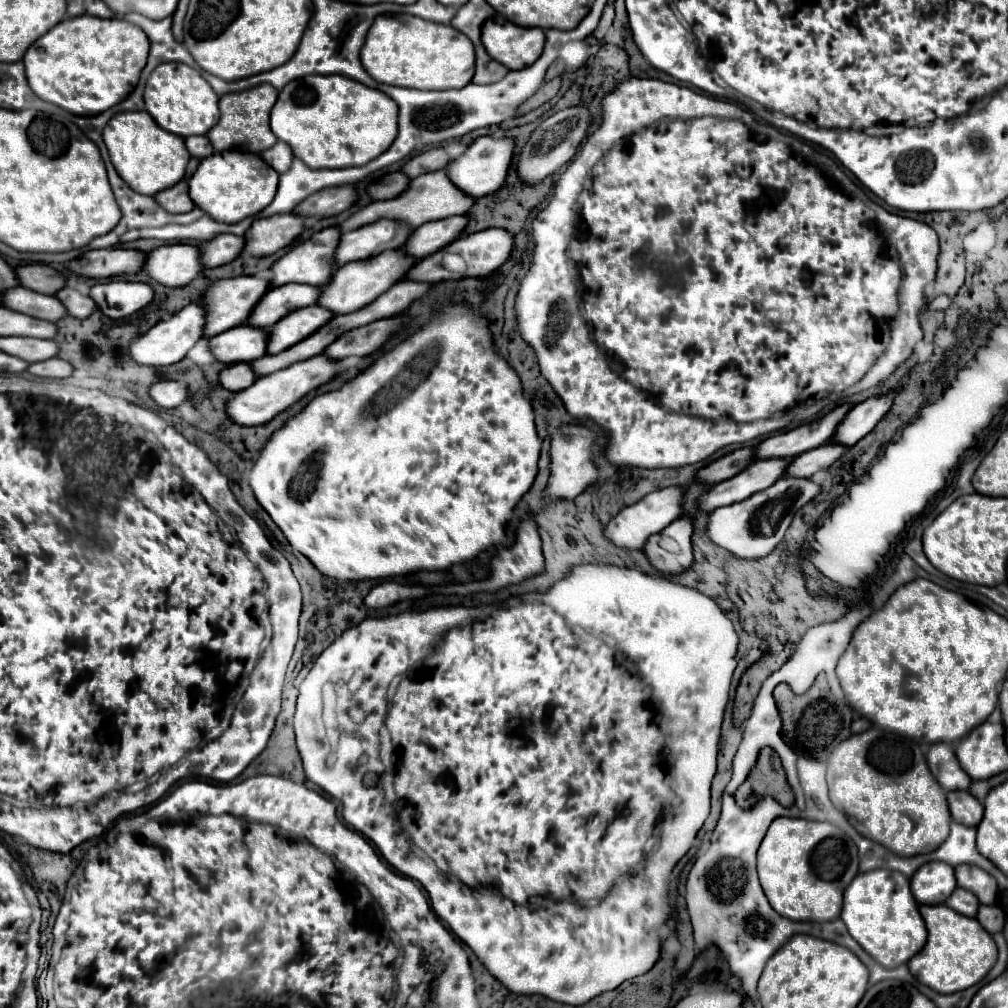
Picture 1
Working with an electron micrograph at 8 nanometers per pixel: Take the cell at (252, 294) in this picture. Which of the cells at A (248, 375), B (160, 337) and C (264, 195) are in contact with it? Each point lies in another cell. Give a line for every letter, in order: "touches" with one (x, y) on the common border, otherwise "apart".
A: apart
B: touches (205, 317)
C: apart

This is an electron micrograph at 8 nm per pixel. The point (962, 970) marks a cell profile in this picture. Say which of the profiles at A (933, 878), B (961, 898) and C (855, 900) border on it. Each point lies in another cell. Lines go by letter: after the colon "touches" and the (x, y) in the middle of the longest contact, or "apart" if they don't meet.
A: touches (932, 904)
B: touches (957, 911)
C: touches (926, 930)

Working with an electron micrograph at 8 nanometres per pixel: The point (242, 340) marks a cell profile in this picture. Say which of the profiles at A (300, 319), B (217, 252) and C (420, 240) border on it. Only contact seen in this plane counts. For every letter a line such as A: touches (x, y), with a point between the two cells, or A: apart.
A: touches (268, 341)
B: apart
C: apart

